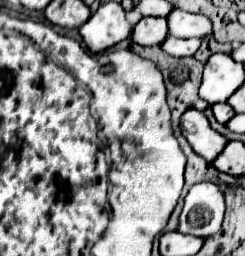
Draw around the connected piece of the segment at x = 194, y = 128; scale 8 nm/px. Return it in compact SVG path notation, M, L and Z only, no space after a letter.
M188 110L182 116L182 132L190 146L194 148L194 152L208 162L214 162L214 158L218 158L218 154L224 150L228 142L228 138L218 134L210 126L208 118L198 110Z

